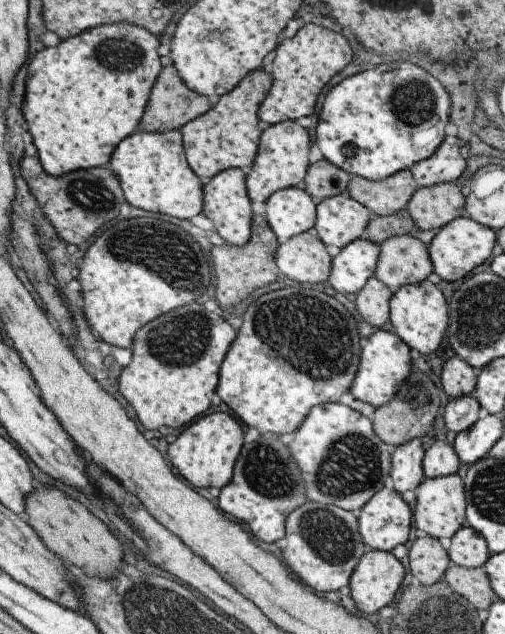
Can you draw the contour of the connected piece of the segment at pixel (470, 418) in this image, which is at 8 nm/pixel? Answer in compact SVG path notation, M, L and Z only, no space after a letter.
M473 394L450 400L443 412L447 430L459 434L471 428L479 420L479 410L481 406Z

